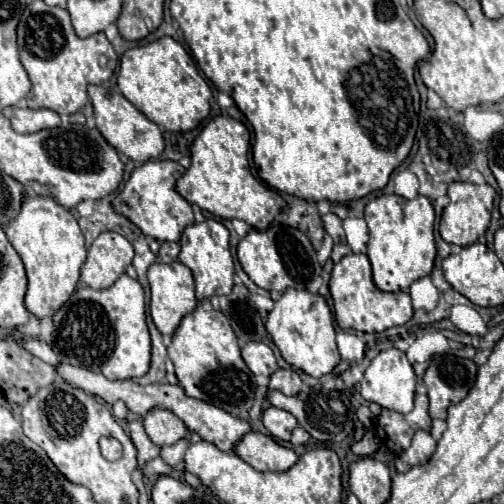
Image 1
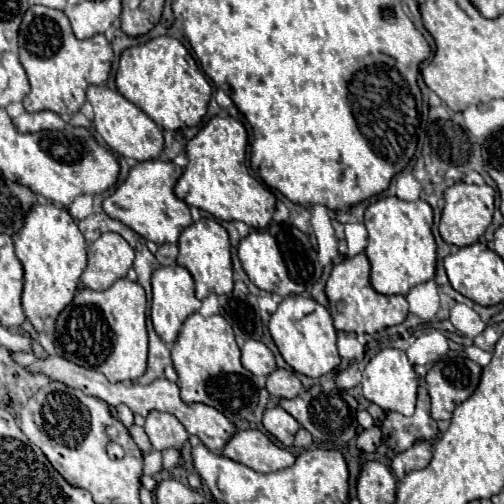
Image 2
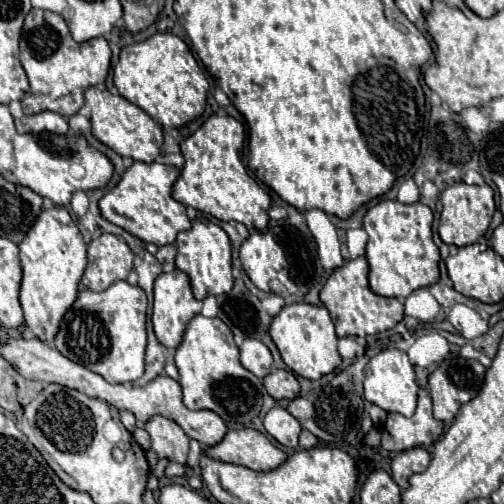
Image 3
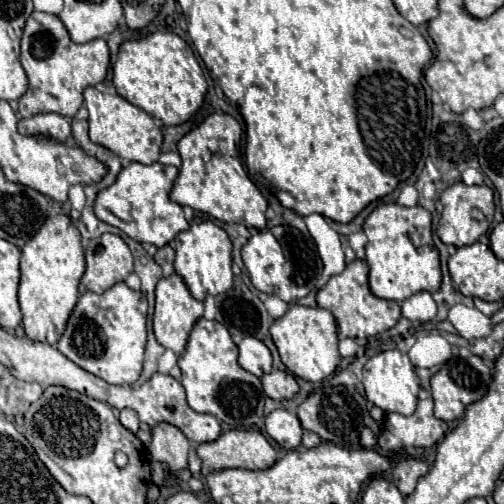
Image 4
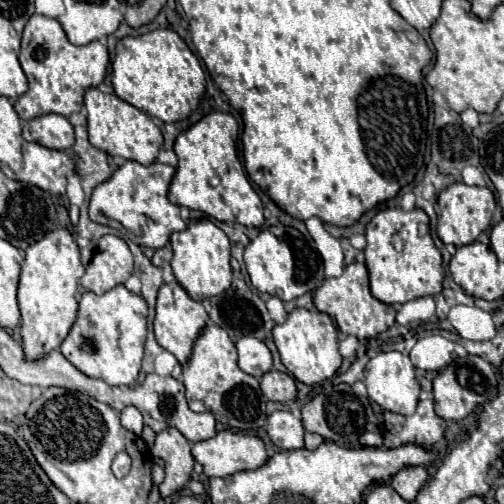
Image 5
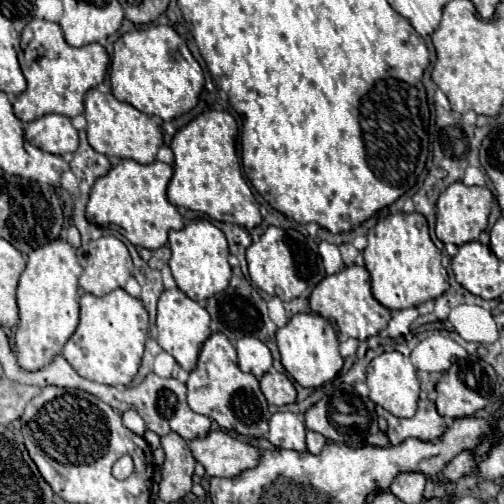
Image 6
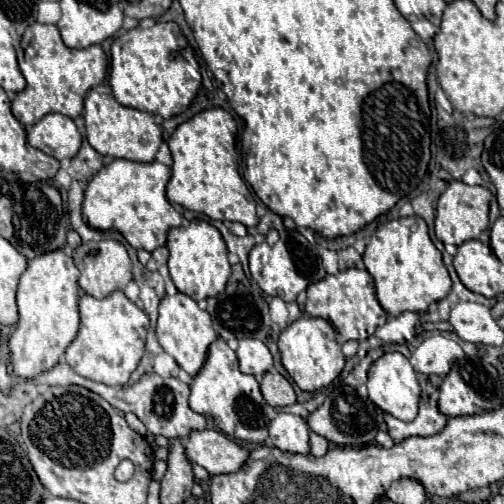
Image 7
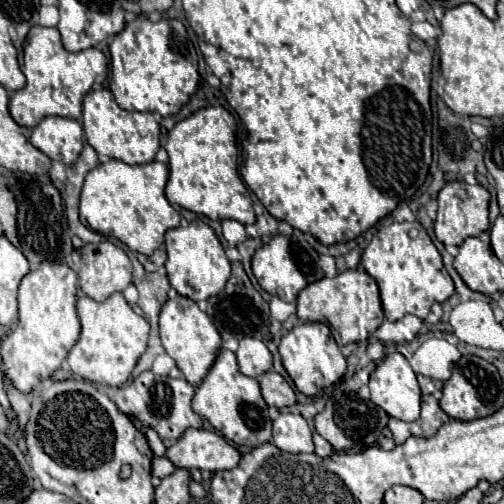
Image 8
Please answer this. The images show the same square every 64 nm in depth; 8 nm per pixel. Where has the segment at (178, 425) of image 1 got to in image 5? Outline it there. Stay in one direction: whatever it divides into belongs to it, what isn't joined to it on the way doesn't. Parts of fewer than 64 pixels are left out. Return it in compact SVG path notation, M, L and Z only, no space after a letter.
M166 428L158 432L150 452L154 458L164 460L166 478L160 484L162 498L176 494L188 484L194 466L194 456L190 454L190 442L176 428Z

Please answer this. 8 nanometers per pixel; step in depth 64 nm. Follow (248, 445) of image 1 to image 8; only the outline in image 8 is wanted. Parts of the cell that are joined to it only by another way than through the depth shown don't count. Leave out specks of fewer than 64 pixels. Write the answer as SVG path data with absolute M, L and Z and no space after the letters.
M188 428L184 436L166 450L166 458L176 466L200 468L214 474L236 468L240 452L214 430Z

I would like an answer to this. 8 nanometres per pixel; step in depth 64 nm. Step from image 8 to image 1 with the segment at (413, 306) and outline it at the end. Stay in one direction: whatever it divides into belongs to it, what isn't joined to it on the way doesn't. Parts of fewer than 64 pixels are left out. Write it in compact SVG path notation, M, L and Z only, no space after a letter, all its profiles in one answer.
M382 194L366 204L364 220L370 228L368 258L374 272L374 282L384 292L408 290L410 284L422 276L428 276L436 258L434 244L434 208L432 202L418 194L406 200L398 194Z

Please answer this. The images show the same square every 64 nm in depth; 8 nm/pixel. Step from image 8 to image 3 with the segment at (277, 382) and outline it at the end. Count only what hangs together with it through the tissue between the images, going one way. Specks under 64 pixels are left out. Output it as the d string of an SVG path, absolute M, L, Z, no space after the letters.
M272 370L264 378L264 388L274 400L294 400L300 392L300 384L290 370Z

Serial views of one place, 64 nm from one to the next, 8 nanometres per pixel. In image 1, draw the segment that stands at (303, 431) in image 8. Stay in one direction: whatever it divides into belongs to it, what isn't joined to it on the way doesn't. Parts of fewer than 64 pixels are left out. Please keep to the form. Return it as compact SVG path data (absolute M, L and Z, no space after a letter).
M270 406L270 408L266 408L266 410L264 410L262 420L264 420L266 430L268 430L274 438L284 440L284 442L288 442L288 440L290 440L292 430L298 426L296 418L294 418L290 412L280 410L280 408L274 408L274 406Z

